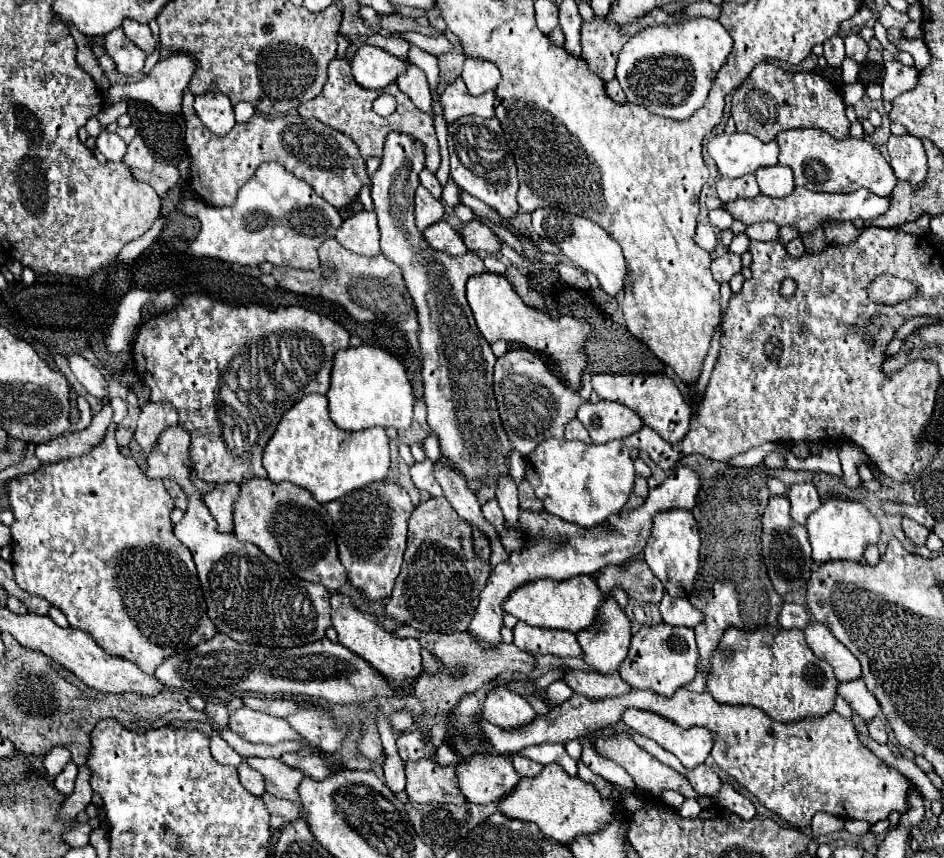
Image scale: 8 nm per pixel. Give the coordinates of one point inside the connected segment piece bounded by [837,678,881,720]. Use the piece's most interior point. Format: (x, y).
(855, 693)

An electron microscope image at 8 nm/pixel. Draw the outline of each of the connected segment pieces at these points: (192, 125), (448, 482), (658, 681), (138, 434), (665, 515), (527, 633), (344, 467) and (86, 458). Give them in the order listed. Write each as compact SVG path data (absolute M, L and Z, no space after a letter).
M255 114L243 124L235 124L233 130L227 136L213 134L209 128L203 126L203 122L197 116L187 118L185 124L187 124L187 128L185 128L185 146L187 146L187 152L191 156L189 180L191 180L193 190L199 196L203 196L203 200L211 206L233 204L237 190L251 178L251 172L255 172L257 164L267 162L267 160L277 160L279 164L283 164L295 176L307 180L315 188L315 192L321 194L335 208L347 208L349 204L353 204L359 196L361 187L371 183L371 178L367 174L365 158L359 154L357 144L347 134L323 124L317 118L301 118L299 114L283 116L283 118L265 118L265 116Z
M435 468L435 478L439 480L439 484L445 492L445 498L451 502L455 512L489 540L491 566L495 566L499 562L507 562L509 554L505 552L503 544L499 544L499 534L493 528L493 524L487 524L487 520L481 512L481 504L479 504L477 496L467 488L467 482L457 472L451 472L449 468Z
M661 622L657 626L641 626L641 630L633 634L627 660L623 660L619 674L633 688L647 688L659 692L661 696L673 696L677 688L689 684L695 678L697 660L699 650L693 630Z
M147 402L141 408L137 428L135 428L135 440L139 442L143 452L149 454L151 448L155 448L161 432L169 426L177 426L177 420L179 420L179 416L177 416L175 408L171 408L171 404Z
M675 508L675 510L659 512L659 516L653 518L651 538L643 550L643 558L671 596L687 598L689 592L693 590L693 582L699 570L699 546L701 540L699 540L697 522L689 510Z
M517 622L513 628L515 644L523 652L531 654L553 654L553 656L583 656L581 646L573 632L535 628L525 622Z
M323 394L301 398L277 424L265 452L263 466L271 482L291 482L315 496L319 502L331 502L351 490L363 488L375 480L385 480L389 470L389 438L381 426L371 430L345 432L333 424Z
M111 398L111 404L115 406L113 422L111 422L111 426L109 426L109 430L105 434L105 440L99 446L95 446L91 452L87 452L83 456L77 456L77 458L57 462L57 464L43 464L37 472L27 474L27 476L19 476L19 478L13 478L13 480L7 482L9 502L11 502L11 510L15 514L15 522L11 524L11 536L13 536L13 540L11 540L11 544L13 544L13 562L11 564L13 564L15 580L25 592L29 592L33 596L41 596L51 606L63 610L69 624L73 628L89 632L91 638L107 654L119 656L119 658L125 658L125 660L133 662L133 664L137 664L145 674L155 674L155 668L165 658L187 652L187 650L195 648L199 642L211 640L211 636L217 634L217 628L211 622L211 618L207 616L207 606L205 606L205 598L203 598L201 584L199 584L199 578L197 578L197 570L195 570L195 564L193 564L193 556L173 536L173 522L169 518L169 512L173 510L173 498L167 494L161 480L147 478L133 458L127 458L127 456L123 456L119 452L117 442L115 442L115 428L123 420L123 416L127 414L127 406L119 398Z

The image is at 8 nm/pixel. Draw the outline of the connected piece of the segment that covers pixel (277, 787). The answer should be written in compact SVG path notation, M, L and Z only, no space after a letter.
M247 758L245 762L263 774L267 792L275 794L277 798L291 800L295 806L299 806L299 810L303 814L303 804L301 804L301 798L297 792L301 780L305 778L303 772L287 768L285 764L279 764L279 760L275 760L275 758Z

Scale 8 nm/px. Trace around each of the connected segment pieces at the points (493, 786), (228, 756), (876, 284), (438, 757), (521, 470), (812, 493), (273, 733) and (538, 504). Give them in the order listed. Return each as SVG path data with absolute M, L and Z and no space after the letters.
M471 756L471 760L457 766L459 788L469 802L497 804L517 784L519 774L505 756Z
M217 732L211 736L211 754L213 754L215 760L219 760L221 764L231 764L231 766L239 766L241 760L243 760Z
M887 274L877 276L869 288L869 298L883 306L895 306L899 302L911 300L913 296L917 296L917 288L913 282Z
M441 744L437 748L437 754L433 756L433 762L437 762L439 766L449 766L449 764L457 764L457 758L455 758L455 752L451 752L451 748L447 748L447 744Z
M511 450L507 456L507 464L509 464L509 474L515 478L515 482L519 482L519 478L525 476L525 458L517 450Z
M809 482L793 484L789 490L789 500L791 500L791 518L799 524L805 524L807 516L821 506L817 488Z
M241 706L239 710L235 710L229 716L227 726L247 742L263 742L263 744L277 744L277 742L283 742L283 740L303 742L303 740L299 740L299 736L295 736L295 732L291 732L291 726L287 724L285 718L275 718L275 716L269 716L265 712L255 712L255 710L247 708L247 706Z
M523 478L519 482L519 508L521 510L531 510L531 512L545 512L543 502L535 496L533 486L527 482L527 478Z

